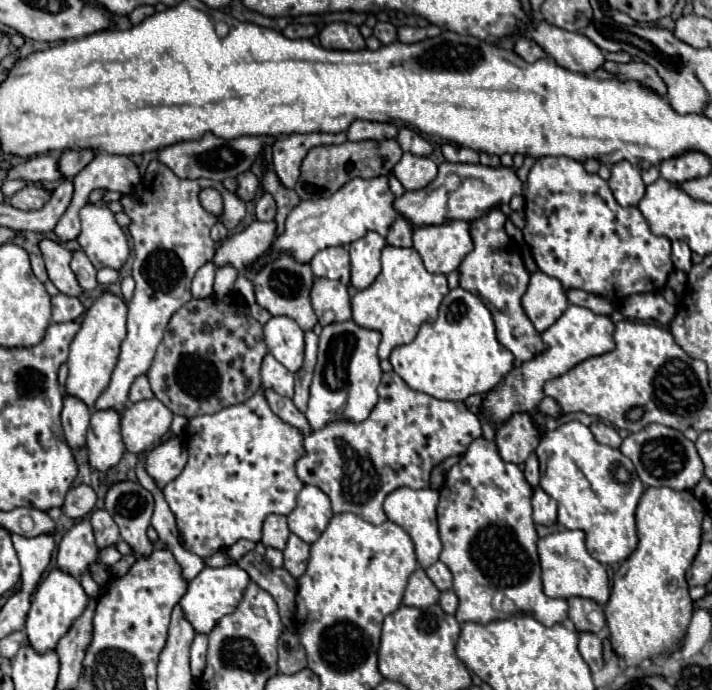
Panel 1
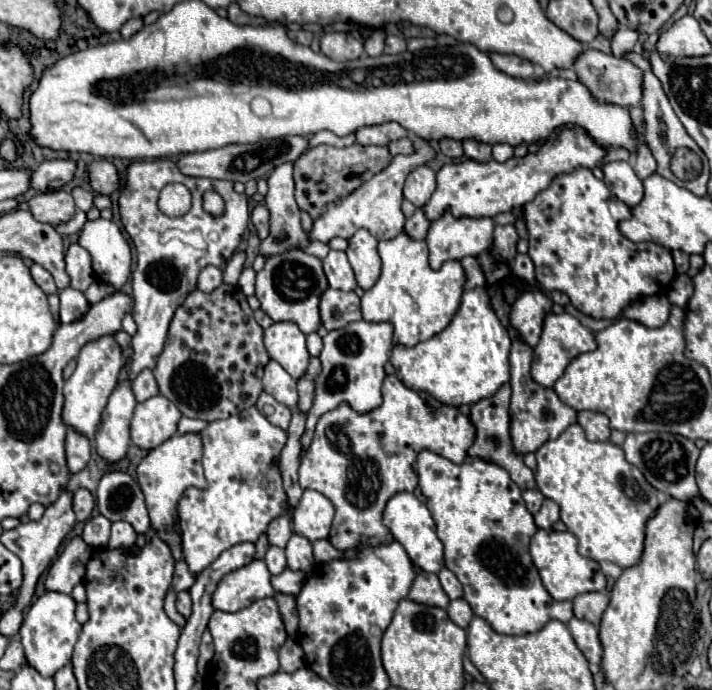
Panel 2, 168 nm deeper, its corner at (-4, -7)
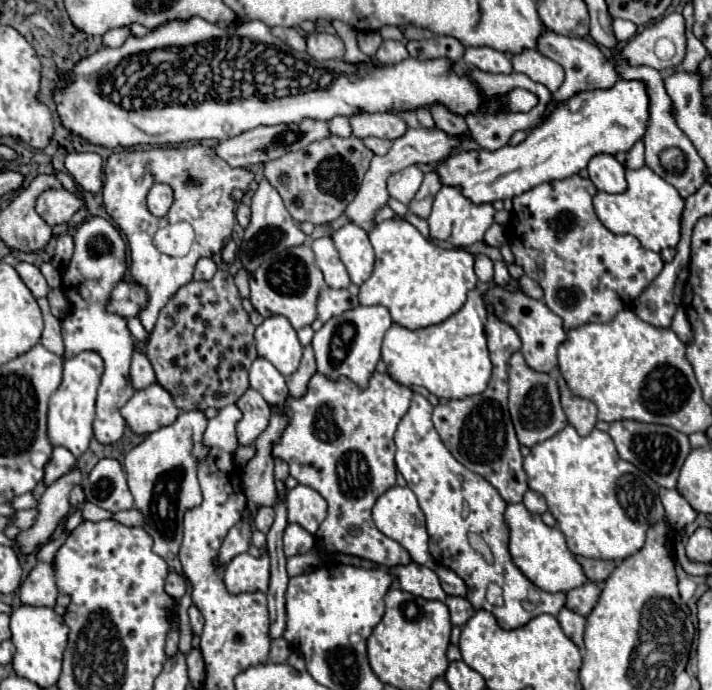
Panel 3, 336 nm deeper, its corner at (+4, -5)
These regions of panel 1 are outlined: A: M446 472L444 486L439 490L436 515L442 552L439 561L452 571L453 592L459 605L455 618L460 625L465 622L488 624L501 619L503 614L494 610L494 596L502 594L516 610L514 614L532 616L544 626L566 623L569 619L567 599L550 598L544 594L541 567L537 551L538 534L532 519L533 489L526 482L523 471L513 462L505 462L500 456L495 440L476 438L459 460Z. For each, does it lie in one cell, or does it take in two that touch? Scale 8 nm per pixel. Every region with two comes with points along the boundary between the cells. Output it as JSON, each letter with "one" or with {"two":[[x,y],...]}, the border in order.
{"A":"one"}

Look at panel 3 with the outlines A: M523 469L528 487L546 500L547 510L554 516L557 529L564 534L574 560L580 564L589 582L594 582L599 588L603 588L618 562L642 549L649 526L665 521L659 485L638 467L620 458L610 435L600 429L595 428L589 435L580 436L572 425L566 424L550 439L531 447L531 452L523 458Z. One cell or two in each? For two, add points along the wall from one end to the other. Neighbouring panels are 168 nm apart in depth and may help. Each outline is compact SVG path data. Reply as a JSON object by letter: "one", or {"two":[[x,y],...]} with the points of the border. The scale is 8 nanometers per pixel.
{"A":{"two":[[574,556],[581,554],[589,558],[611,559],[617,563]]}}

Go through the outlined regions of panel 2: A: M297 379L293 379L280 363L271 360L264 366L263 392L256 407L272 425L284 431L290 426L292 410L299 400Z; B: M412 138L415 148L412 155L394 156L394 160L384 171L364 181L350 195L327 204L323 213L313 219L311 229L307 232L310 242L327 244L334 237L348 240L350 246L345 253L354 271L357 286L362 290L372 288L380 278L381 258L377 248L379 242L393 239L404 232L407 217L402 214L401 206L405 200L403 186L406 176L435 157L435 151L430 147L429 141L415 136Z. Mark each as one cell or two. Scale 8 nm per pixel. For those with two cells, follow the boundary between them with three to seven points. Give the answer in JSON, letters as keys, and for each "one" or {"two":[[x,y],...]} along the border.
{"A":{"two":[[263,392],[271,394],[291,410]]},"B":{"two":[[346,239],[361,227],[365,227],[378,242]]}}

